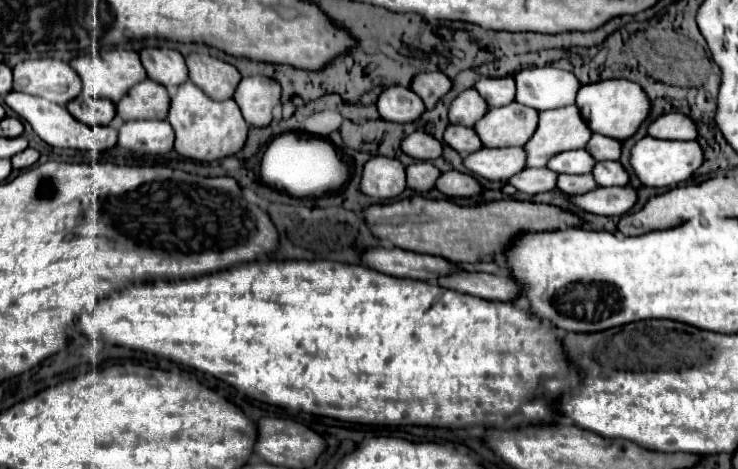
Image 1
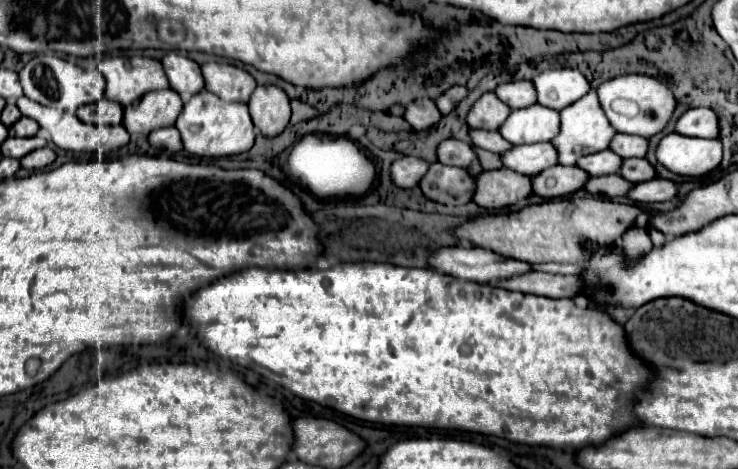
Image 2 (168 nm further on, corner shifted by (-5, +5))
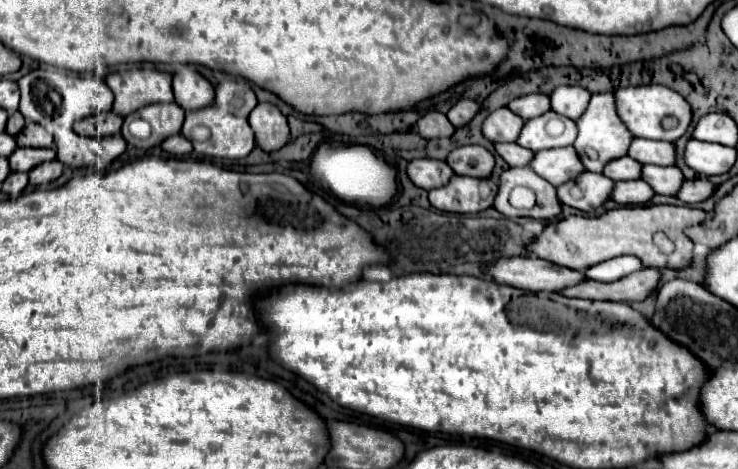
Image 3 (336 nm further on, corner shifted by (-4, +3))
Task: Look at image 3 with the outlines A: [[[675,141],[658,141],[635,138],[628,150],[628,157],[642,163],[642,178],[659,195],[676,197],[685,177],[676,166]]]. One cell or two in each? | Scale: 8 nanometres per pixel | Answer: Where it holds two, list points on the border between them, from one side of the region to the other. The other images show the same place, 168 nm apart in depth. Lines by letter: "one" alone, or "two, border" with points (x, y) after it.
A: two, border (644, 166), (648, 163), (675, 166)

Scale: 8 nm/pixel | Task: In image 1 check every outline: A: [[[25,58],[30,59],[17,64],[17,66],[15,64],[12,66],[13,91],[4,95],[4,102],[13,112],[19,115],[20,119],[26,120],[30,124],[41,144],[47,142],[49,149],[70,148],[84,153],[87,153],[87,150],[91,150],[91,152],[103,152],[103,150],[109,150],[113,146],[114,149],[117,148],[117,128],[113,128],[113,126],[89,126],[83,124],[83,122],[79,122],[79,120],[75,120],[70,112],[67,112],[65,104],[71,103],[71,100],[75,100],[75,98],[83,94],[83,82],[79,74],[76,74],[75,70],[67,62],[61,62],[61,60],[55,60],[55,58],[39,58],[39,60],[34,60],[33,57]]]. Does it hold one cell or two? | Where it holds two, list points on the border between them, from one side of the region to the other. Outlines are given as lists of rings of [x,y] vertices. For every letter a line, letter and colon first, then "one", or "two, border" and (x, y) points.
A: two, border (13, 91), (23, 91), (31, 95), (37, 95), (40, 98), (48, 99), (64, 106)

